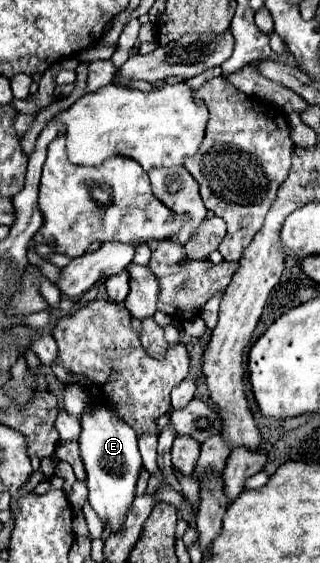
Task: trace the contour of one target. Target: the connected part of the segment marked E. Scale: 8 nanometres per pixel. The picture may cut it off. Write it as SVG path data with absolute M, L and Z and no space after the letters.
M89 400L81 416L81 434L77 438L77 444L87 472L85 482L89 488L89 504L105 520L105 524L111 526L113 532L117 532L123 526L125 514L135 498L135 484L141 470L137 434L131 426L117 418L107 404Z

